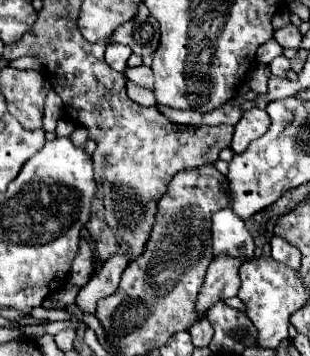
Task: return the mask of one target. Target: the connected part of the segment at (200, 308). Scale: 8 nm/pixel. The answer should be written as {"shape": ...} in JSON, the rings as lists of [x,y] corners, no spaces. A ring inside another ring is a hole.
{"shape":[[[217,257],[211,261],[207,275],[205,275],[205,283],[203,283],[203,287],[197,295],[197,303],[195,303],[195,315],[199,319],[205,317],[207,311],[217,301],[237,295],[237,291],[241,287],[241,279],[237,277],[239,265],[241,265],[241,261],[233,259],[233,257]]]}

